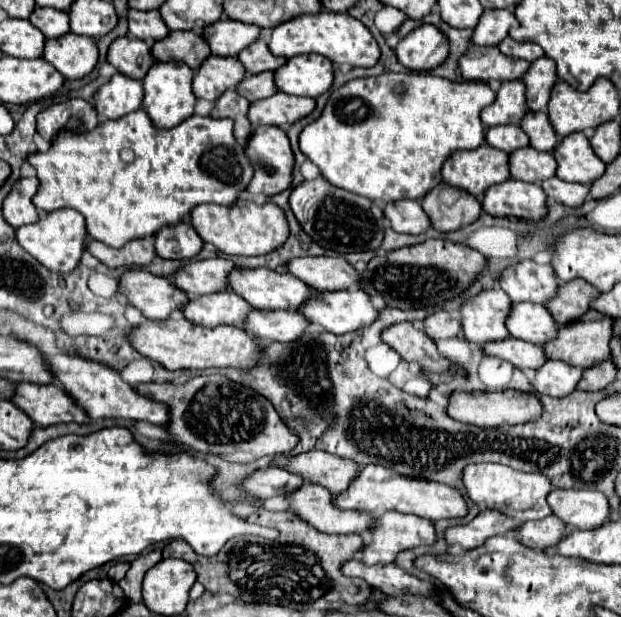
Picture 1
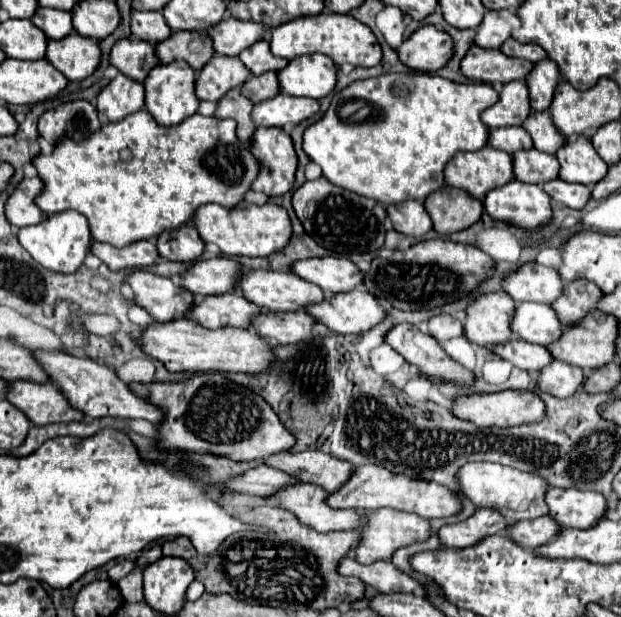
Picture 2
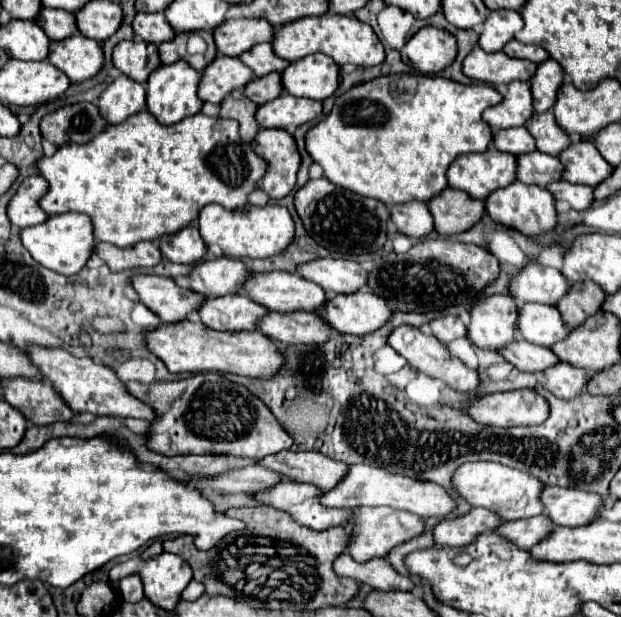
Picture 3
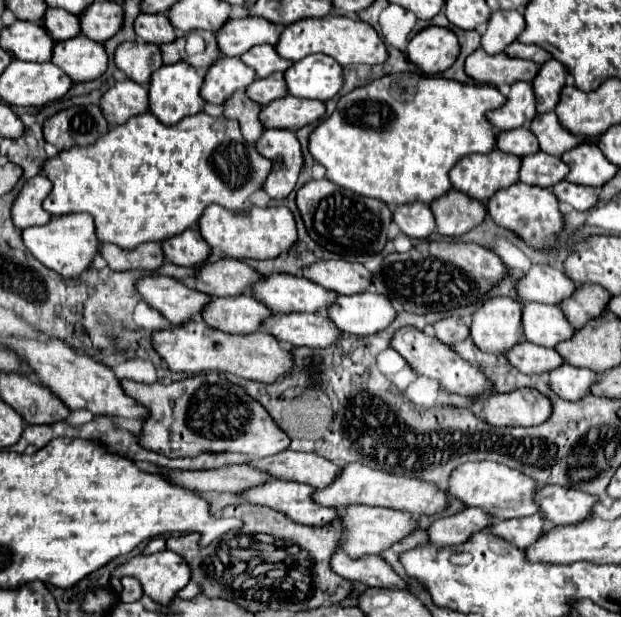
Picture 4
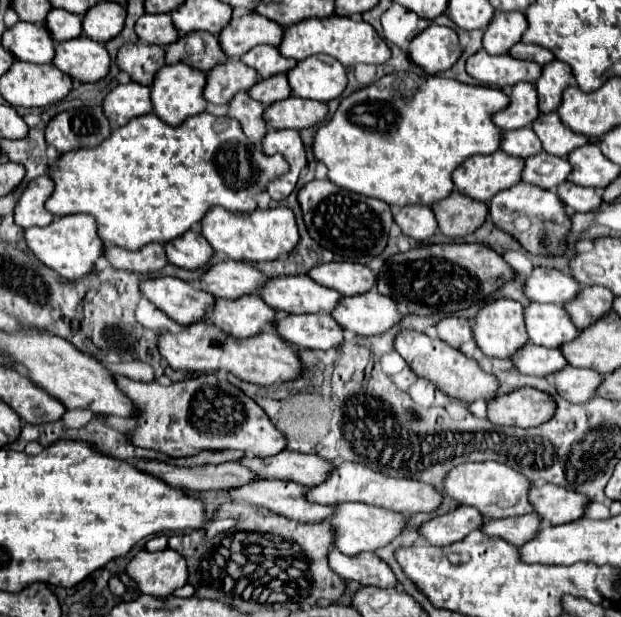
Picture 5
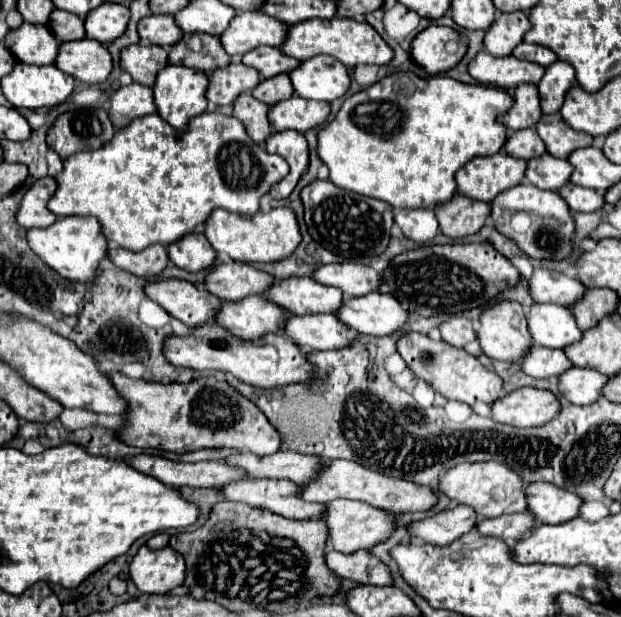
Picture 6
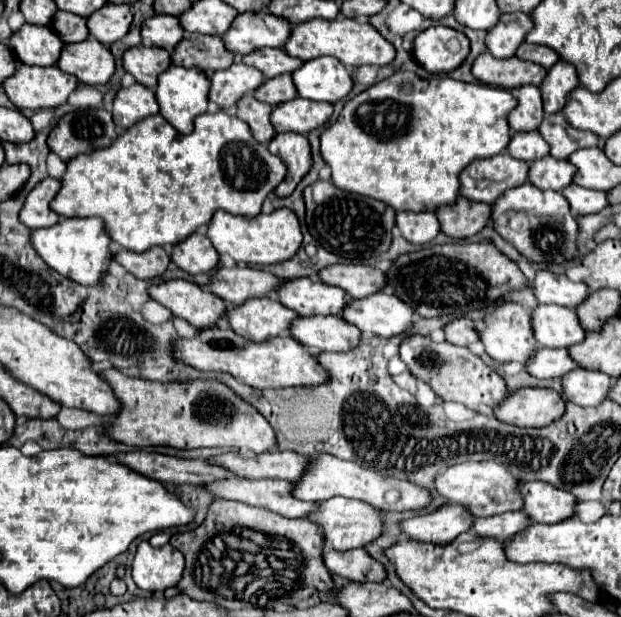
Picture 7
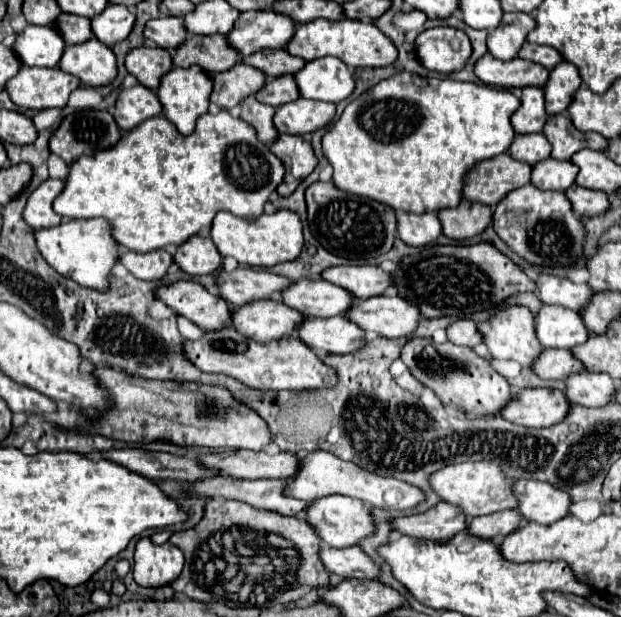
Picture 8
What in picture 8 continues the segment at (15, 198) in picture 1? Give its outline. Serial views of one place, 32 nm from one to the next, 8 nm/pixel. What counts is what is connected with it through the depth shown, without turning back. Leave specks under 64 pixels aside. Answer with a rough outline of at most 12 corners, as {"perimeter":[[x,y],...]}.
{"perimeter":[[48,178],[28,198],[24,220],[34,228],[62,222],[52,202],[66,182]]}

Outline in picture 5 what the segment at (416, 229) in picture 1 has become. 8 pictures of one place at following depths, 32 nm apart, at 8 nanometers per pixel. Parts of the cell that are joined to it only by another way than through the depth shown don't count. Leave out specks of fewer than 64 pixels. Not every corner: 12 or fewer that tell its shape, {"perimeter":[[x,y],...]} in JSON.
{"perimeter":[[404,206],[394,222],[416,242],[438,230],[428,206]]}

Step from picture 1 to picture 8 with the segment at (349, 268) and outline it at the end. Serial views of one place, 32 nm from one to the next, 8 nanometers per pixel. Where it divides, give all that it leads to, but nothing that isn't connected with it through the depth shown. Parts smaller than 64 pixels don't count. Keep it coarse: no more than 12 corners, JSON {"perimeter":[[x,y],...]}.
{"perimeter":[[334,266],[324,280],[356,298],[384,294],[394,280],[380,266]]}

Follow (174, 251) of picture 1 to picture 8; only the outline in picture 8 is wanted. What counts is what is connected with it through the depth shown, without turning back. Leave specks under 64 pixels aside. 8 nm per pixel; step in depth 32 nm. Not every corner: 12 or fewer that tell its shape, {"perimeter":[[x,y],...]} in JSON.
{"perimeter":[[208,234],[190,238],[174,262],[192,276],[222,268],[222,254]]}

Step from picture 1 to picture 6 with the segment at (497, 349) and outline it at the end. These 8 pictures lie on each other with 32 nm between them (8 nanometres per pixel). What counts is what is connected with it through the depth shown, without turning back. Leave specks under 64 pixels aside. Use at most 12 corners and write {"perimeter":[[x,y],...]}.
{"perimeter":[[532,346],[520,366],[528,376],[550,378],[570,370],[564,350]]}

